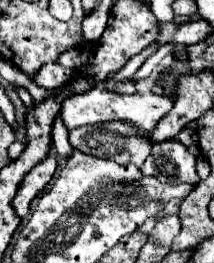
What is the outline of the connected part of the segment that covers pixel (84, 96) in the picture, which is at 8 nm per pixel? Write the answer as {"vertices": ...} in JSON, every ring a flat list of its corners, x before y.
{"vertices":[[96,83,92,89,84,91,84,93,72,93,62,101,62,121,68,129,76,129,82,125,96,125,96,123,104,123,104,121,132,121,148,131,154,131,158,121,172,109,174,99,172,95,120,95,114,91,108,91,102,83]]}

